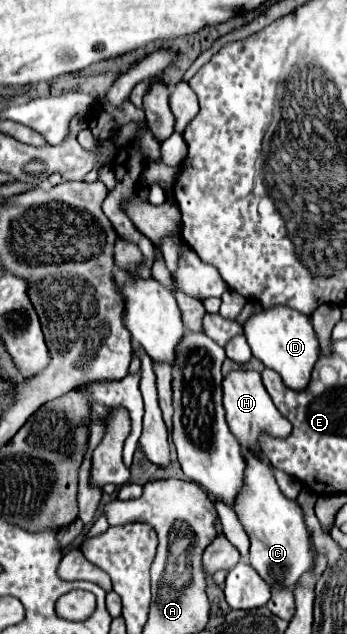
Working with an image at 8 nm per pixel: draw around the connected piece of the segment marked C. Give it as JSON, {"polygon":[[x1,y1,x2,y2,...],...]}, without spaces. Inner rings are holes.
{"polygon":[[246,451,246,477,244,491,236,499,236,515,250,537,250,565,270,587,292,589,298,579,312,569,314,547,312,535,304,521,304,511,296,499,288,499,276,485,272,469,262,463,254,453]]}

